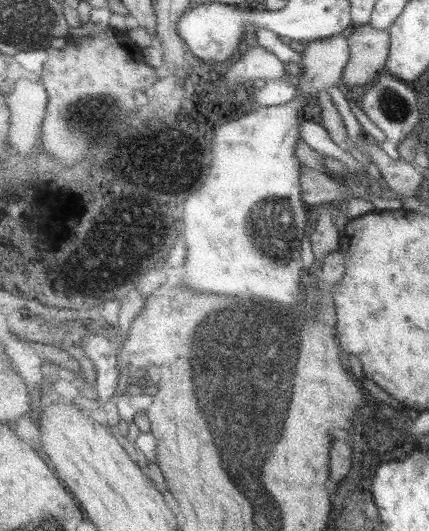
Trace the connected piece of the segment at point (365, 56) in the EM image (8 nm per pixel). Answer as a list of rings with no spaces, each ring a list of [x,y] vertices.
[[[370,24],[353,26],[345,33],[349,57],[342,69],[340,85],[369,85],[385,66],[390,36],[388,30],[374,29]]]

